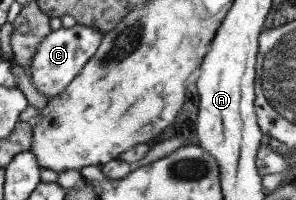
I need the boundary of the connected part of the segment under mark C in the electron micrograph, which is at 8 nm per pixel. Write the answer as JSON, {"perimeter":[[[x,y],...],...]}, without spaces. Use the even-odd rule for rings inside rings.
{"perimeter":[[[76,23],[70,28],[50,30],[45,35],[27,63],[30,83],[46,99],[56,97],[78,75],[84,64],[93,56],[100,43],[102,33],[92,26]]]}

